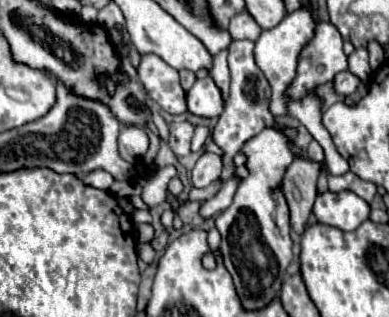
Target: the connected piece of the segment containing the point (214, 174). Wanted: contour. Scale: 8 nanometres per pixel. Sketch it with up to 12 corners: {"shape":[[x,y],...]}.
{"shape":[[204,151],[192,169],[192,185],[220,179],[222,157]]}

